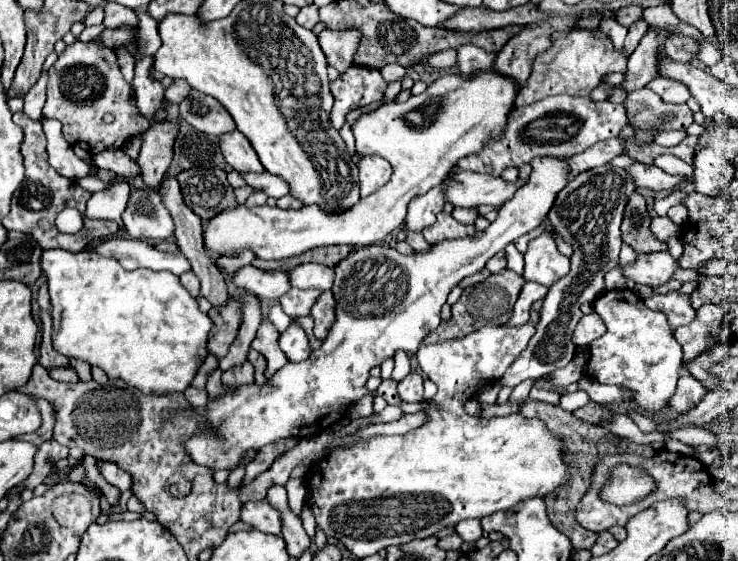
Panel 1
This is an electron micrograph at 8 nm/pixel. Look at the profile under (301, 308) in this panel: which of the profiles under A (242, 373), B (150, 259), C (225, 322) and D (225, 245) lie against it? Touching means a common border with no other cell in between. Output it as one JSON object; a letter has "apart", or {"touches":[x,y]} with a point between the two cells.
{"A":"apart","B":"apart","C":"apart","D":"apart"}

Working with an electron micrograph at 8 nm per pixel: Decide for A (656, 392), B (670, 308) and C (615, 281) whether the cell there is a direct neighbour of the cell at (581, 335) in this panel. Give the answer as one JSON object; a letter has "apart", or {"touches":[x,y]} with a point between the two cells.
{"A":{"touches":[603,331]},"B":"apart","C":"apart"}

